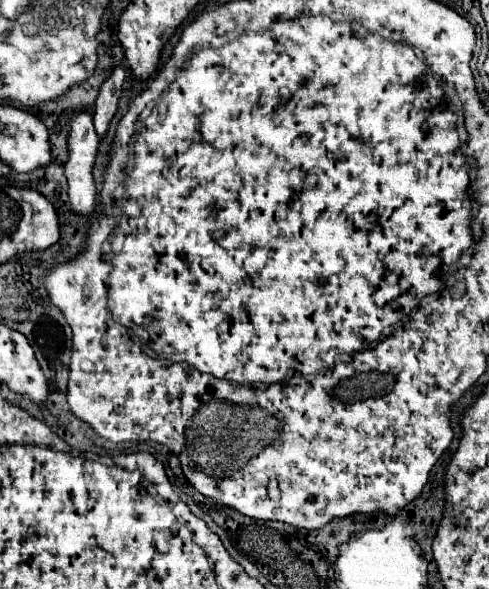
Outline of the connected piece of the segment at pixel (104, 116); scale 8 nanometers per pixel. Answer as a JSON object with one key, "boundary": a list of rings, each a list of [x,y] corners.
{"boundary":[[[118,66],[118,68],[114,68],[112,76],[100,88],[100,94],[94,104],[94,128],[96,128],[98,138],[106,136],[110,120],[114,118],[114,114],[118,110],[118,98],[120,98],[124,78],[126,78],[126,70]]]}

